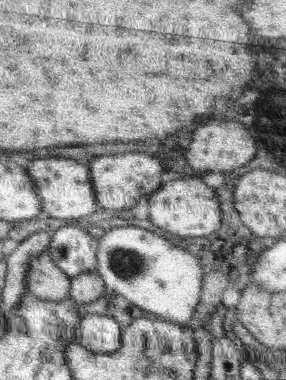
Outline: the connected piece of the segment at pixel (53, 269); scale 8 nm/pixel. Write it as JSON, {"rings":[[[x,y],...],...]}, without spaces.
{"rings":[[[47,251],[30,258],[26,274],[26,287],[31,294],[46,301],[60,301],[70,292],[68,277],[49,256]]]}

